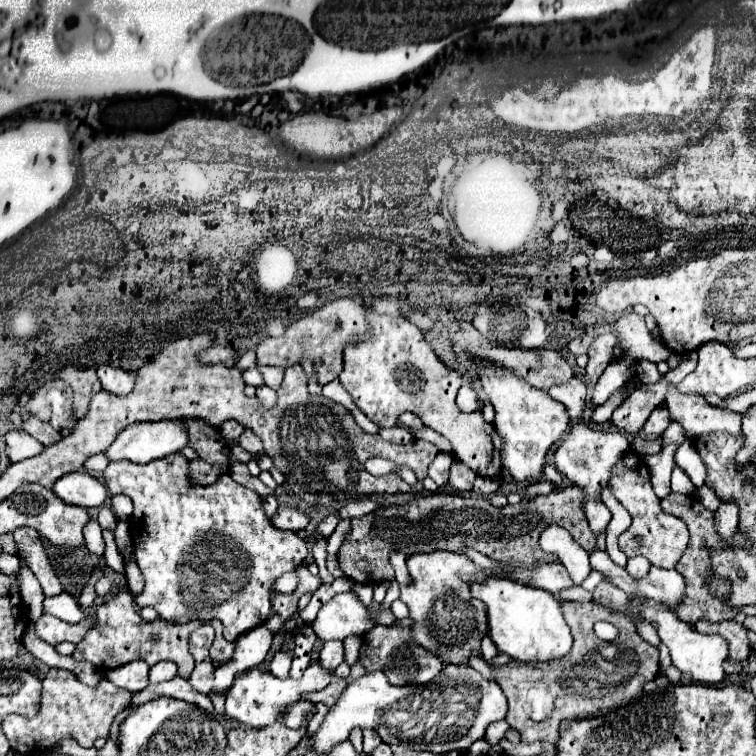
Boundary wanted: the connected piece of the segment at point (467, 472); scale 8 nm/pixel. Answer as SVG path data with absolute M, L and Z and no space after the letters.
M453 462L450 468L449 484L457 491L470 491L476 474L464 463Z

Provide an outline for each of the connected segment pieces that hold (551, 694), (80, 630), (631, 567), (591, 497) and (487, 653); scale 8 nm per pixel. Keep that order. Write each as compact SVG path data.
M570 601L562 603L562 611L574 637L568 657L544 665L528 665L512 659L508 665L496 667L496 681L502 685L510 705L506 721L520 733L524 743L556 743L562 719L590 717L600 711L614 711L628 705L642 691L642 685L658 675L658 649L646 645L638 633L632 633L628 617L620 615L620 643L606 643L594 635L592 627L596 621L608 621L612 617L610 609L594 601Z
M44 613L38 621L34 621L34 629L36 635L44 641L48 641L50 645L58 645L62 641L70 641L70 643L80 643L86 633L96 625L96 615L86 617L80 623L66 623L50 613Z
M632 557L632 559L628 559L626 571L628 571L634 579L646 577L648 569L650 569L650 561L646 561L646 557Z
M576 423L572 427L570 435L566 437L566 441L562 441L562 445L556 449L556 455L554 455L556 469L562 475L566 475L572 483L580 485L580 489L586 495L584 513L588 517L590 529L597 535L596 546L600 550L606 549L606 527L612 517L608 507L600 501L600 493L602 493L602 487L608 485L612 467L628 453L628 447L630 447L628 439L622 431L606 431L604 433L604 431L591 428L588 424Z
M488 635L482 637L482 645L480 645L480 649L482 649L482 657L484 657L486 661L492 661L492 659L496 657L496 653L498 653L496 645L492 643L492 639L490 639Z

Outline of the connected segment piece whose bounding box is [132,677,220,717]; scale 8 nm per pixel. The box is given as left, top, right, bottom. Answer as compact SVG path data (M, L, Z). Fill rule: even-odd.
M174 677L172 681L164 681L164 683L158 683L158 685L148 685L144 691L136 693L132 697L132 705L138 707L138 705L144 705L156 697L172 697L172 699L182 699L182 701L188 701L188 703L194 703L196 707L200 709L206 709L208 713L212 715L220 715L216 713L212 701L208 699L208 695L202 695L200 691L196 691L186 679L182 677Z

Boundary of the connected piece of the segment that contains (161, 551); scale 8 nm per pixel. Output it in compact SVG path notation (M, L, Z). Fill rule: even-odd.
M178 451L174 455L168 455L168 457L162 457L162 459L156 459L156 461L150 461L150 463L132 463L132 461L114 461L106 467L104 471L104 483L108 487L108 491L112 495L128 495L134 503L134 513L128 521L130 525L130 535L132 535L132 543L134 543L134 561L138 565L138 569L142 571L142 577L144 577L144 589L142 593L136 595L136 605L138 607L154 607L158 611L158 615L170 623L188 623L192 619L198 619L198 621L210 621L210 619L220 619L222 625L224 625L224 639L226 641L236 641L242 633L262 625L266 619L268 619L268 613L270 613L270 597L268 597L268 591L272 587L272 583L286 571L294 571L302 561L306 561L308 557L308 547L306 547L306 541L296 537L294 531L280 531L276 529L270 519L266 517L264 513L264 507L262 507L262 497L242 485L238 485L230 475L222 475L214 485L192 485L190 481L190 473L188 473L188 459Z

